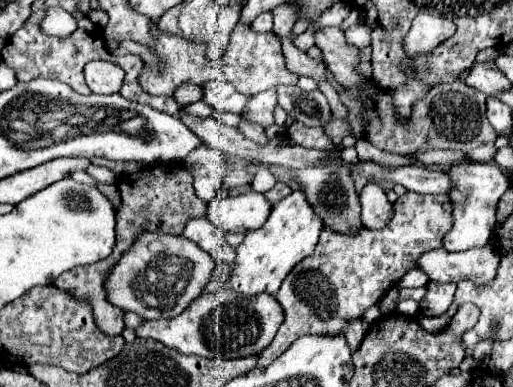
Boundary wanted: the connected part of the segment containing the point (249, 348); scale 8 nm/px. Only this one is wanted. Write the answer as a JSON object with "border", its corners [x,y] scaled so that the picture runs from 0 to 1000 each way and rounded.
{"border":[[[429,744],[413,760],[390,760],[374,775],[366,801],[343,822],[316,822],[300,832],[281,832],[265,863],[273,873],[312,879],[320,894],[339,899],[355,915],[382,915],[394,925],[472,925],[487,915],[507,915],[538,868],[554,806],[542,775],[526,760],[495,760],[495,770],[476,770],[456,749]]]}

